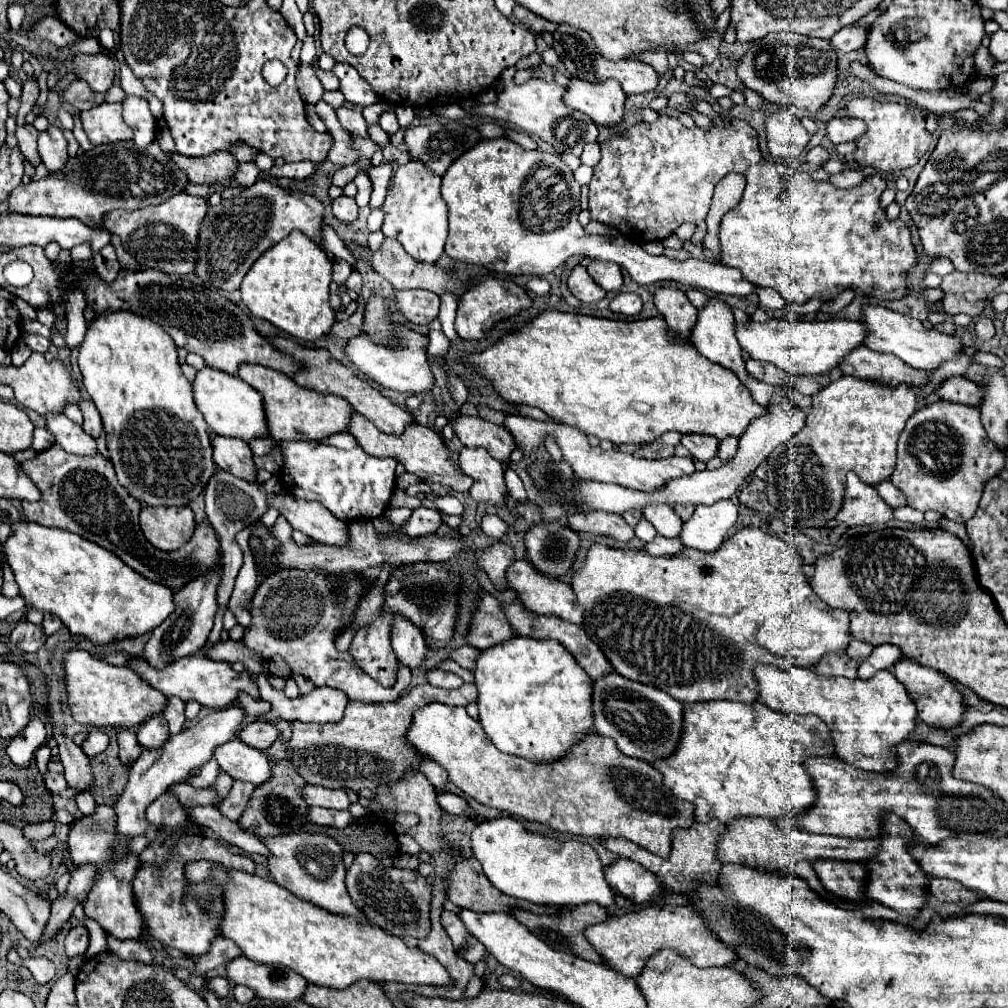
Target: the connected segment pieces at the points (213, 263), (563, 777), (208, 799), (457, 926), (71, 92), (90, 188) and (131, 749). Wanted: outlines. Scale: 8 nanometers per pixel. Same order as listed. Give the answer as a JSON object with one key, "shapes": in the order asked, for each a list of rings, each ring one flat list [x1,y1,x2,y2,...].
{"shapes":[[[256,181,238,197,224,199,220,205,210,207,200,229,196,277,216,289,236,291,252,263,274,243,288,237,290,231,300,229,316,245,322,245,322,217,324,205,314,195,288,191,276,181]],[[430,703,414,713,414,723,408,731,408,741,426,757,438,761,450,775,450,781,464,791,464,795,476,799,486,807,494,807,506,815,520,817,536,823,550,823,556,833,582,835,592,839,626,839,632,841,658,857,668,859,672,831,688,829,694,823,694,805,688,801,676,799,670,789,662,783,662,773,650,763,640,759,626,757,612,739,598,733,588,735,578,743,568,757,538,765,524,761,516,755,506,755,498,751,492,741,486,737,480,721,472,719,464,707,448,707,442,703]],[[178,783,172,785,170,791,180,799,180,803,184,807,198,807,198,805,220,805,220,797,216,795,214,787,206,787,206,789,196,789,190,787,186,783]],[[444,911,442,913,442,925,452,939,452,945,456,949,456,953,462,959,466,959,468,963,476,965,478,961,482,961,488,955,486,947,474,935,470,935,470,931,466,929,466,925,462,923,462,919,456,913]],[[76,79,76,81,72,81,72,83,66,87,64,99,66,99,70,105,78,107,80,111,84,111,84,109,92,109,92,107,96,107,96,105,102,105,102,103,106,101,106,95,104,95,104,93,94,93,86,81]],[[132,141,98,145,88,153,68,159,62,173,48,175,30,185,18,185,10,193,10,209,22,215,74,217,90,227,102,227,104,215,114,209,142,209,160,205,188,187,188,177,156,143,144,149]],[[118,729,118,745,120,745,118,757,122,765,132,765,142,753,142,747,136,743,134,729]]]}

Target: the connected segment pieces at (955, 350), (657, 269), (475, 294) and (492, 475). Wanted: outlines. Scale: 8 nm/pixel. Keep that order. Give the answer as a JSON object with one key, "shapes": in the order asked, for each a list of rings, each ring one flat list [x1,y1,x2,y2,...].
{"shapes":[[[868,305,864,309,862,323,868,329,864,345,868,345,872,351,878,351,878,353,892,353,892,355,900,357,906,365,916,367,916,369,936,371,942,363,954,359,964,349,964,343,960,337,946,335,946,333,940,333,934,329,926,329,918,319,904,315,904,313,896,313,892,309,880,307,880,305]],[[484,139,458,157,442,177,442,197,448,205,450,223,446,255,496,273,540,277,564,265,568,257,584,255,624,265,630,277,640,285,678,281,682,285,738,297,746,297,756,289,738,269,724,263,702,259,674,261,666,255,650,255,638,243,622,235,616,239,588,235,578,223,580,185,570,167,566,167,558,155,526,151,510,139]],[[482,277,472,289,468,289,460,303,456,313,456,333,466,341,484,341,486,333,502,319,508,319,512,315,518,315,524,309,532,307,532,297,518,287,514,281,508,279,496,279,496,277]],[[462,449,458,467,474,479,470,495,492,507,502,507,508,497,508,487,502,475,502,463,486,455,486,449]]]}

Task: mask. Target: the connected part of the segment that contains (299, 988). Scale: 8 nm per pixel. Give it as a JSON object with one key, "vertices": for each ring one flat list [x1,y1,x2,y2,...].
{"vertices":[[236,957,228,963,226,979,230,979,234,985,246,985,258,997,272,1001,302,999,306,987,310,985,302,975,294,973,290,967,252,963,246,957]]}

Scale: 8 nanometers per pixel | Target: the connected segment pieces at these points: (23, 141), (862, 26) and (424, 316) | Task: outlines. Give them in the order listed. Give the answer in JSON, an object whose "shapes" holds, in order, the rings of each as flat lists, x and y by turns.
{"shapes":[[[24,125,22,129,16,129,16,137,18,137,18,147,22,149,22,155,26,157,26,161,34,167,40,165,42,159,40,159,38,149,36,149,38,131,34,129,34,125]],[[856,21,852,25,846,25,838,33,834,33,830,45,834,45,834,49,838,51,856,51,866,45,868,33,870,33,870,25]],[[394,291,398,311,416,325,428,325,438,317,440,297,430,291]]]}

